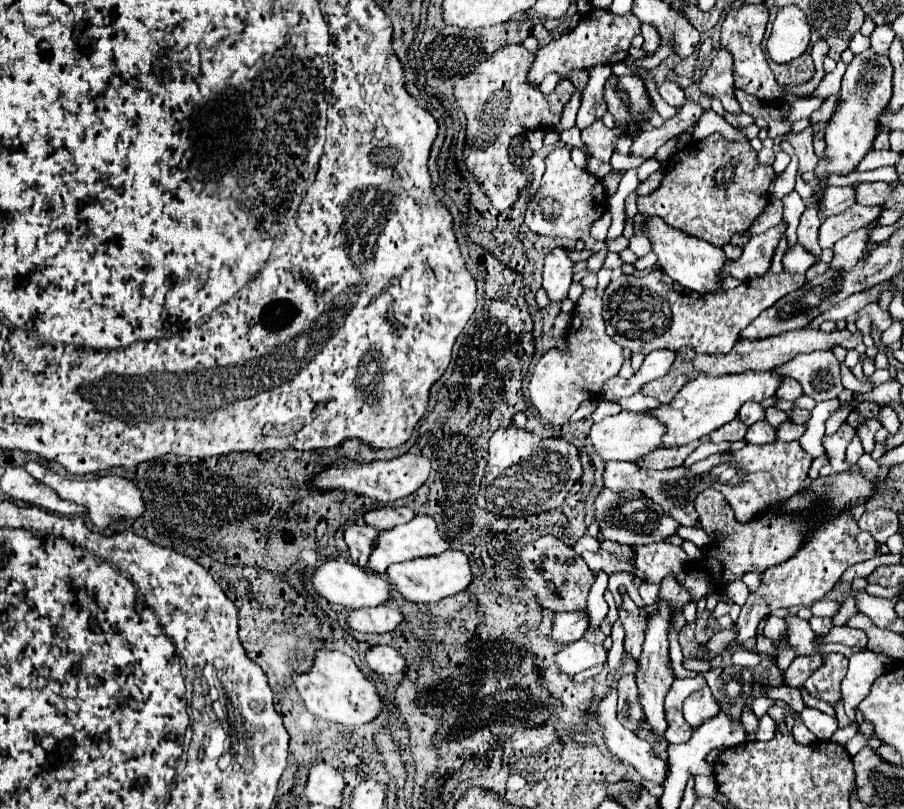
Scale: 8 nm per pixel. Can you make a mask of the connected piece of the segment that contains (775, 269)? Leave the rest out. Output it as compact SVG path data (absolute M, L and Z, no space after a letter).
M782 237L780 245L778 245L778 251L776 251L776 255L774 255L774 261L772 261L772 267L770 267L772 273L782 273L782 271L784 271L784 265L782 265L784 249L786 249L786 237Z

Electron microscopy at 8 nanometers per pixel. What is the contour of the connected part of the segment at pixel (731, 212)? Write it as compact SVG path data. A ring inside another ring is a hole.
M720 133L676 151L664 165L660 187L638 199L638 211L644 223L650 217L660 217L674 229L724 247L734 233L748 231L752 221L768 205L768 187L774 171L770 165L758 163L756 155L748 141L728 141Z

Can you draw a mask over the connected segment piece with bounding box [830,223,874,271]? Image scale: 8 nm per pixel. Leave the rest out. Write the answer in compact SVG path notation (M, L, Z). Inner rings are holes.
M868 225L864 229L858 229L858 231L852 231L850 235L846 235L844 239L840 239L836 245L834 245L834 259L832 259L832 265L830 267L836 267L836 269L850 269L858 263L860 259L860 253L862 249L866 247L866 241L868 241L868 231L874 227Z

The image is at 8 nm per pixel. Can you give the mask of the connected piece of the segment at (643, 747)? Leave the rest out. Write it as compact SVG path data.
M611 691L608 697L602 699L596 711L596 721L604 727L604 739L610 747L610 753L616 755L620 761L636 767L636 771L642 773L646 779L658 785L664 783L664 775L668 775L668 763L654 755L646 739L640 739L618 721L617 697L617 691Z

